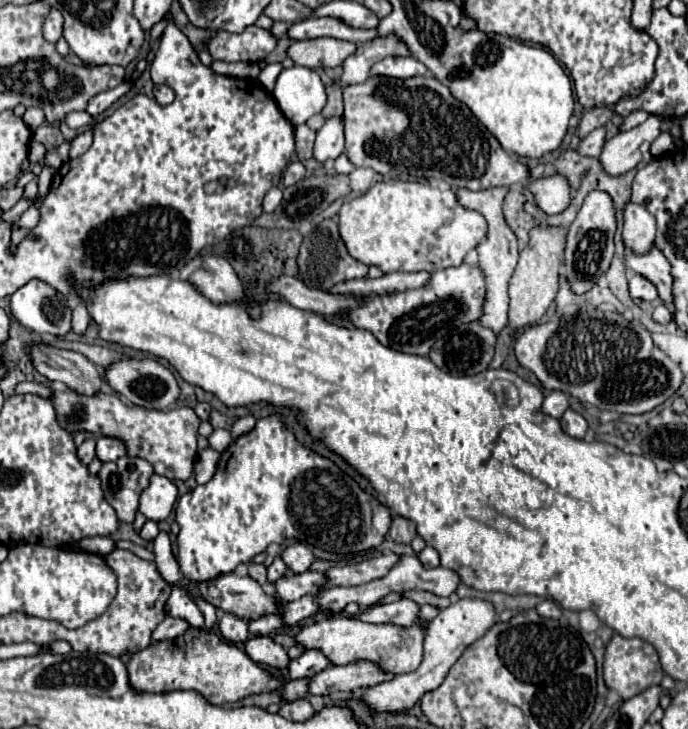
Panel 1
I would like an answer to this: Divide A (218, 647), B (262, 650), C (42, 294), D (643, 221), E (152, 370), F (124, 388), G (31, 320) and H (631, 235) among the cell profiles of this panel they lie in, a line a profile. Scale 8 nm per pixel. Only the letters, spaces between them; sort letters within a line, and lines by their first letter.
A
B
C G
D H
E F

